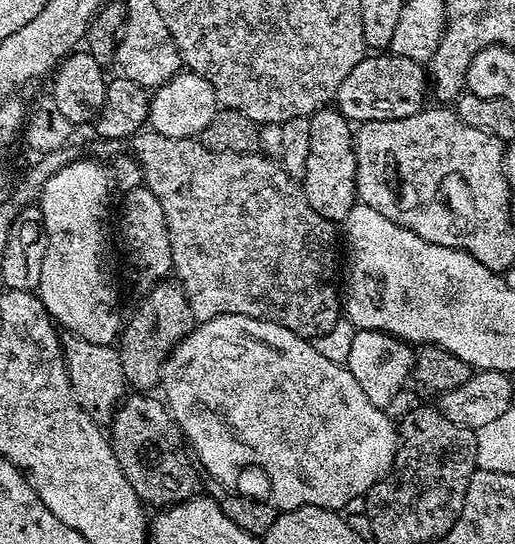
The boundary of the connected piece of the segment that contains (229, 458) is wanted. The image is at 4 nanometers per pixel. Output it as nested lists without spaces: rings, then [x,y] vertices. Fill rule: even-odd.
[[[219,315],[213,319],[203,320],[175,347],[168,360],[164,362],[163,391],[163,402],[173,421],[180,426],[180,432],[183,433],[187,446],[194,452],[198,463],[200,458],[199,466],[204,466],[222,486],[226,487],[224,489],[235,488],[232,486],[236,483],[236,463],[240,467],[261,467],[268,474],[268,483],[272,486],[271,502],[280,511],[293,511],[299,507],[321,507],[327,511],[339,512],[344,509],[340,507],[354,502],[359,495],[360,498],[367,496],[369,489],[392,469],[398,446],[398,427],[394,419],[392,423],[389,412],[385,408],[376,407],[368,400],[366,393],[362,393],[358,381],[354,381],[345,364],[326,361],[326,357],[322,357],[322,353],[318,353],[318,349],[309,340],[295,335],[293,331],[277,323],[245,315]]]

